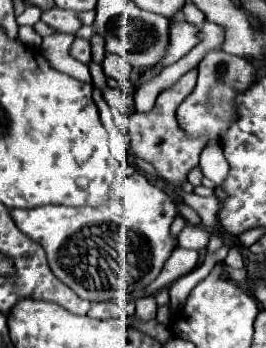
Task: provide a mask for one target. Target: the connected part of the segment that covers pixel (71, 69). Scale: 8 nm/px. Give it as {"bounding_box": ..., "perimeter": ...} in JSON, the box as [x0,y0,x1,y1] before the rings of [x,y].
{"bounding_box":[41,34,91,84],"perimeter":[[[69,34],[49,36],[49,40],[43,40],[43,44],[41,44],[41,54],[49,60],[49,64],[55,70],[61,70],[67,76],[73,76],[73,78],[77,78],[81,82],[91,84],[87,64],[81,64],[81,62],[77,62],[75,58],[69,56],[71,42],[73,42],[73,36],[69,36]]]}

